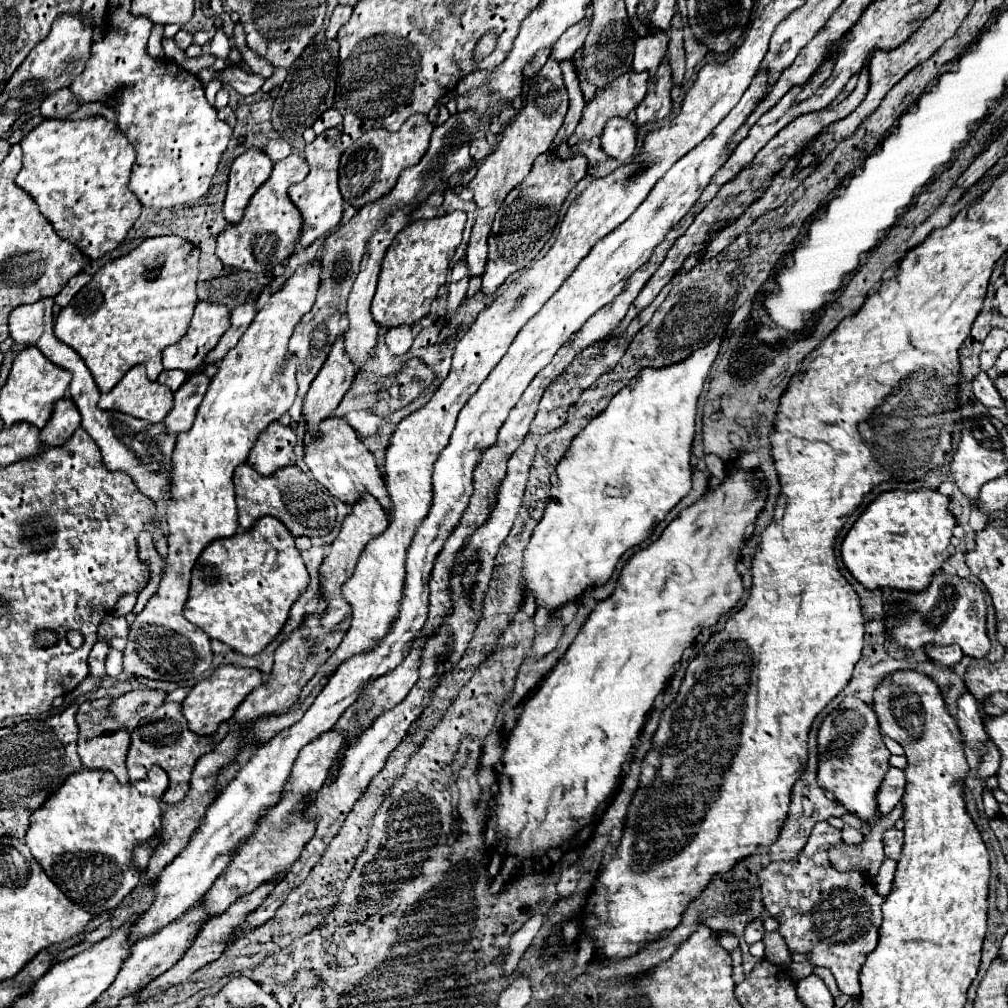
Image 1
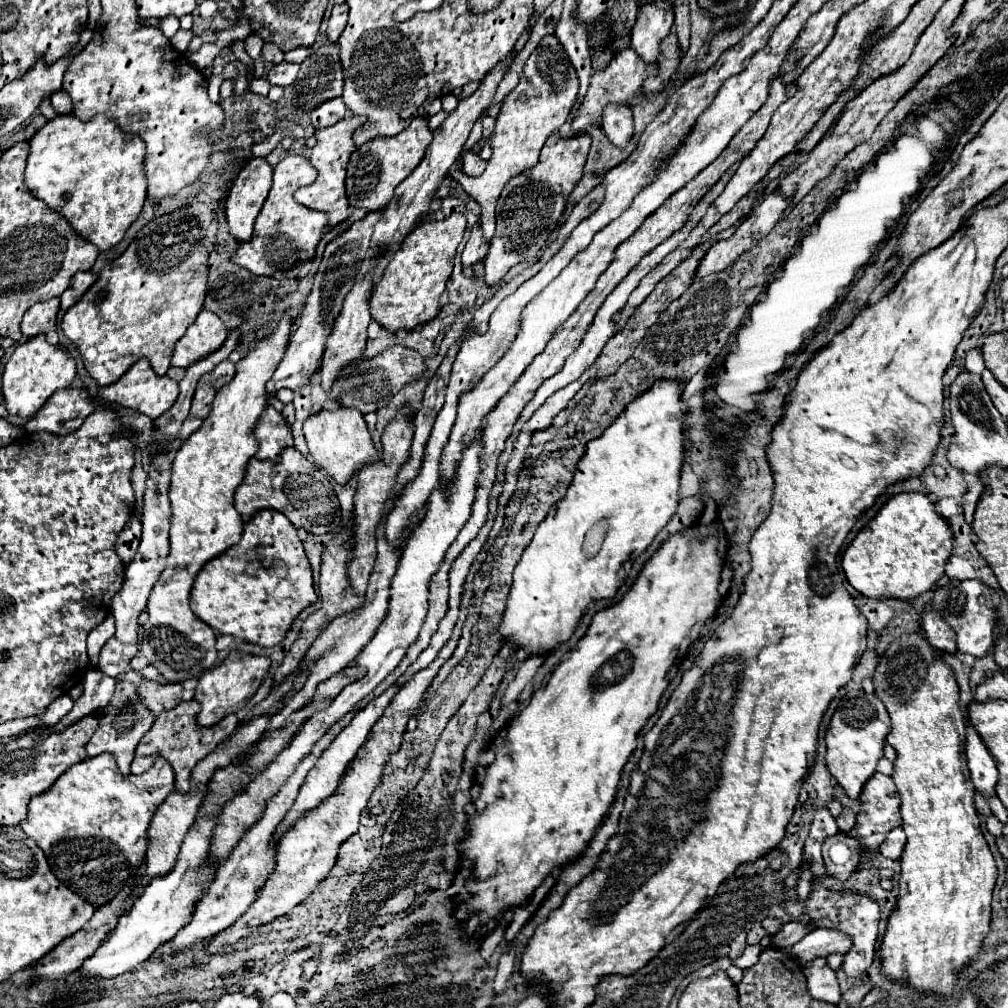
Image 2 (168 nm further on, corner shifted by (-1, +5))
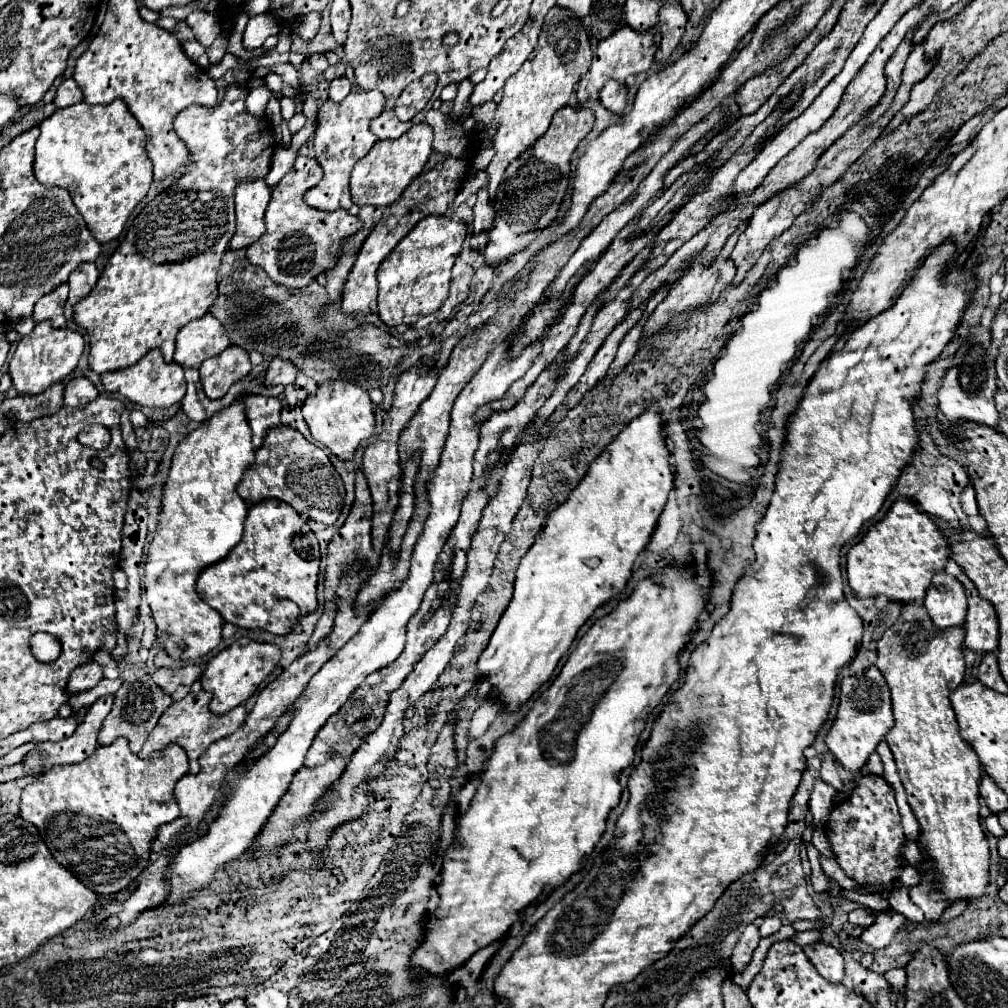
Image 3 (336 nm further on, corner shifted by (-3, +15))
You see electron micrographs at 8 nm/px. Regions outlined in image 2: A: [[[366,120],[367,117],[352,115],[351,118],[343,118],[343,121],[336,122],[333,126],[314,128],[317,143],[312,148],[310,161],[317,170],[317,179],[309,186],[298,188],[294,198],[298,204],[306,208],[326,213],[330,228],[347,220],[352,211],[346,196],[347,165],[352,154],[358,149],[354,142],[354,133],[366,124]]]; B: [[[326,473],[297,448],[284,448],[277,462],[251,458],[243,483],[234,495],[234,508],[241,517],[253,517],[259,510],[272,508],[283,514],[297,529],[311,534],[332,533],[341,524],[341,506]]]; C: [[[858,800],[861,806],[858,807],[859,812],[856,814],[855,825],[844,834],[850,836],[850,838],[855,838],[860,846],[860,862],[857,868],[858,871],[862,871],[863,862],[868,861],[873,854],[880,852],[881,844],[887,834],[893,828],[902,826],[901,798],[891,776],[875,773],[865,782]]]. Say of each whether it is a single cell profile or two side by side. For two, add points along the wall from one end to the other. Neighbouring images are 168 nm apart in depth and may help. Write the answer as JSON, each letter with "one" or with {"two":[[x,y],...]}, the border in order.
{"A":"one","B":"one","C":"one"}

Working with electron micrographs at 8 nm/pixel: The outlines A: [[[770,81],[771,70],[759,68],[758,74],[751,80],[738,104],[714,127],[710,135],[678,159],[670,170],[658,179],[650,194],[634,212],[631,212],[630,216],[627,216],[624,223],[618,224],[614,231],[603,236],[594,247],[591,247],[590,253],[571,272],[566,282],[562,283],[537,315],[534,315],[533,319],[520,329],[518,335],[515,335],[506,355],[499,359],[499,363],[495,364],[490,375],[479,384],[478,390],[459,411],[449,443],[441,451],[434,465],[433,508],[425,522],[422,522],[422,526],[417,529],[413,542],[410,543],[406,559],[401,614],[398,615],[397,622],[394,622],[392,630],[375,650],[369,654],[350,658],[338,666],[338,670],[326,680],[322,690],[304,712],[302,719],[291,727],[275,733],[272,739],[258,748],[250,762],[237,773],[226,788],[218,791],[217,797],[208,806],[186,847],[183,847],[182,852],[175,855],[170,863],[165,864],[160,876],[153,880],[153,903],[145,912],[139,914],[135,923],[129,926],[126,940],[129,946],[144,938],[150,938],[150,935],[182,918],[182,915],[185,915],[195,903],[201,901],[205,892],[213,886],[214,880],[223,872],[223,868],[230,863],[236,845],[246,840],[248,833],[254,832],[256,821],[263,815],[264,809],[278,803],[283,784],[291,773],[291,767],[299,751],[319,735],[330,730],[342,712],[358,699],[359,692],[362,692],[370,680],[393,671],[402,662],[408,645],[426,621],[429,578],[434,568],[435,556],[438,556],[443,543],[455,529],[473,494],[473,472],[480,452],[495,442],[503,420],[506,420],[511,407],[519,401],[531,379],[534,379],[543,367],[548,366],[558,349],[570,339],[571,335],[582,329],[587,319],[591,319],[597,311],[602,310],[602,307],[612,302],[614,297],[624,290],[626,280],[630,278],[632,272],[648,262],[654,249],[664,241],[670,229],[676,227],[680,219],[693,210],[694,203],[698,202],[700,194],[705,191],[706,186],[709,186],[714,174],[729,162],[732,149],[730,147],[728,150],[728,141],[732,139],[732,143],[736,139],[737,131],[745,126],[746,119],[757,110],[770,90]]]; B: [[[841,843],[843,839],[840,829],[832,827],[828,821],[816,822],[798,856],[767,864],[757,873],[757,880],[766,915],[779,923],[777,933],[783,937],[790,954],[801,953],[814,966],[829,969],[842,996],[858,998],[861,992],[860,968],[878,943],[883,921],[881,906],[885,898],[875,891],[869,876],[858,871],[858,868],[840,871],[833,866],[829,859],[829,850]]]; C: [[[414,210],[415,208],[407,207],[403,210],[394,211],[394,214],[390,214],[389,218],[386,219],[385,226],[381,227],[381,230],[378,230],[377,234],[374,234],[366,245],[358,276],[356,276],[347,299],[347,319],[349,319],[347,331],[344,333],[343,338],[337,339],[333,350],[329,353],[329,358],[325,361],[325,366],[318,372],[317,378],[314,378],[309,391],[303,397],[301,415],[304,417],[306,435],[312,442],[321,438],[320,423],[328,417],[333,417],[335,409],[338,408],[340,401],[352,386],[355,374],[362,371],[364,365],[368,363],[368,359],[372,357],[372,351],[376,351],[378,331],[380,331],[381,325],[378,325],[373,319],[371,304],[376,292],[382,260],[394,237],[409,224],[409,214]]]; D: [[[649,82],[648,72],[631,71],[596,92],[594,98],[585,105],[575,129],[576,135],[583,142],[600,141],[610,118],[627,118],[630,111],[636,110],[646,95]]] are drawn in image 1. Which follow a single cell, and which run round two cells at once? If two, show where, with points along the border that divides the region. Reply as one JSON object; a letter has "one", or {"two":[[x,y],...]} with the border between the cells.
{"A":"one","B":"one","C":{"two":[[343,338],[342,349],[356,372]]},"D":"one"}

